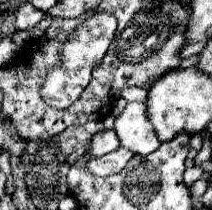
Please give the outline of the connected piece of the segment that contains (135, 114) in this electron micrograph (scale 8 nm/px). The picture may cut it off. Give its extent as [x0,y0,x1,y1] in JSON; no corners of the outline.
[115,102,159,156]

